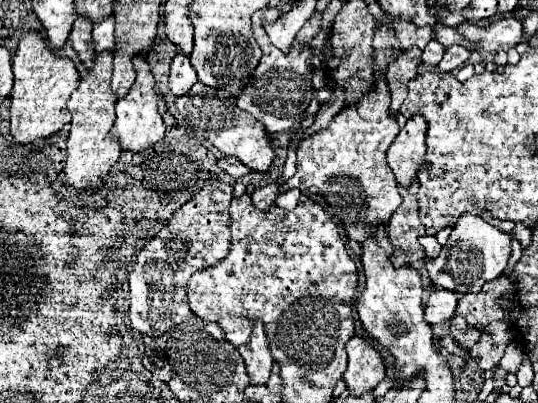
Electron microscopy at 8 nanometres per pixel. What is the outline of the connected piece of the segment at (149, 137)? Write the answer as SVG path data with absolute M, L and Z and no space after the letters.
M143 54L133 58L133 68L137 72L135 84L131 86L131 90L125 98L117 100L117 120L115 120L111 134L119 136L123 150L139 152L139 150L151 148L155 142L159 142L165 136L165 122L163 122L161 114L157 112L157 96L155 96L155 90L153 90L155 78L153 78L153 72L151 72L149 64L145 62Z

